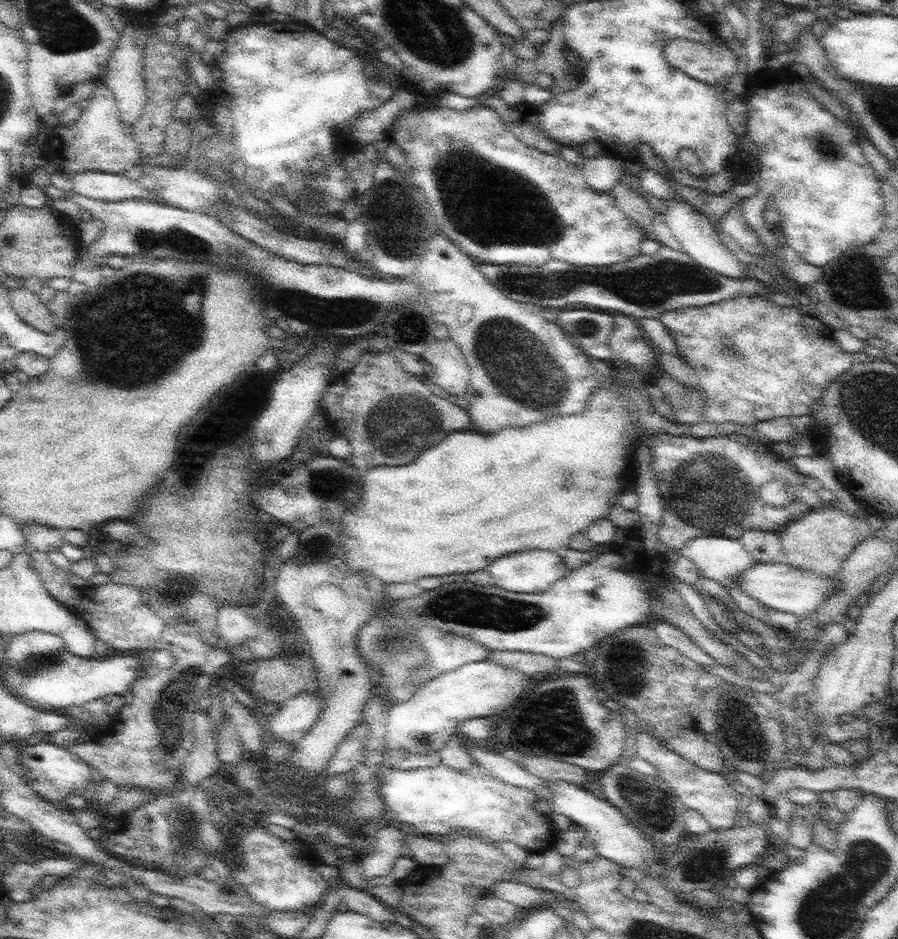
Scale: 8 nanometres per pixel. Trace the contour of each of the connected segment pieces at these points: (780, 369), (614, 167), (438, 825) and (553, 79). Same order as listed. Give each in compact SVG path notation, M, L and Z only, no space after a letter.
M736 296L721 300L714 304L706 306L682 308L682 310L670 310L662 316L662 322L666 324L666 328L670 331L670 335L676 339L678 345L678 353L684 357L685 361L696 371L696 375L700 379L700 386L706 394L706 407L704 407L702 421L712 422L713 424L724 424L732 422L744 426L746 429L756 427L764 420L771 420L776 417L798 417L808 415L810 405L818 400L830 383L833 383L842 373L846 372L858 363L870 363L876 360L876 357L864 353L864 351L849 353L844 352L838 342L836 342L835 330L828 325L823 317L823 313L804 312L795 306L781 306L773 302L770 298L764 296Z
M614 154L587 158L582 164L587 183L596 192L611 192L624 176L622 159Z
M472 761L468 769L453 769L444 763L435 767L417 768L411 771L400 769L385 769L381 776L380 793L383 795L386 806L395 812L397 820L402 826L409 825L414 832L440 838L465 834L466 836L478 836L490 844L500 842L514 842L524 848L529 854L542 854L546 850L554 851L559 830L550 819L550 814L542 814L536 809L539 798L536 793L517 787L495 776L486 770L479 762Z
M563 16L554 22L548 42L542 44L534 60L537 76L532 84L540 88L544 87L544 90L549 90L554 95L570 89L568 60L562 55L561 50L565 46L563 24Z

